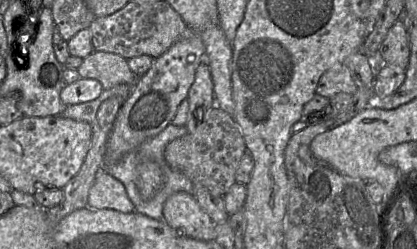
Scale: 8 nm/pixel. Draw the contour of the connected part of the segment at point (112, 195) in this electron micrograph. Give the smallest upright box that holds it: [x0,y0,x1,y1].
[87,171,135,213]

